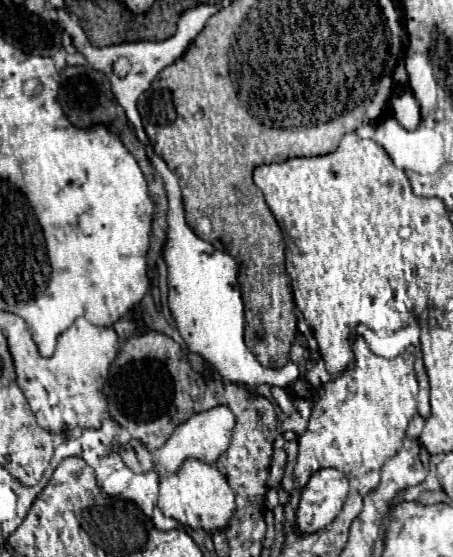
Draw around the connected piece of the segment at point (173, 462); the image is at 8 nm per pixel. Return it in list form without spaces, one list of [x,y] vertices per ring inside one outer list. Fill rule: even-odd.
[[[216,407],[210,411],[196,413],[186,423],[178,425],[174,429],[174,433],[170,435],[170,439],[158,451],[154,451],[154,455],[156,455],[158,463],[168,473],[174,473],[184,463],[184,459],[188,459],[188,457],[196,457],[200,461],[214,463],[228,449],[230,437],[232,437],[232,427],[234,427],[234,415],[228,407]]]

